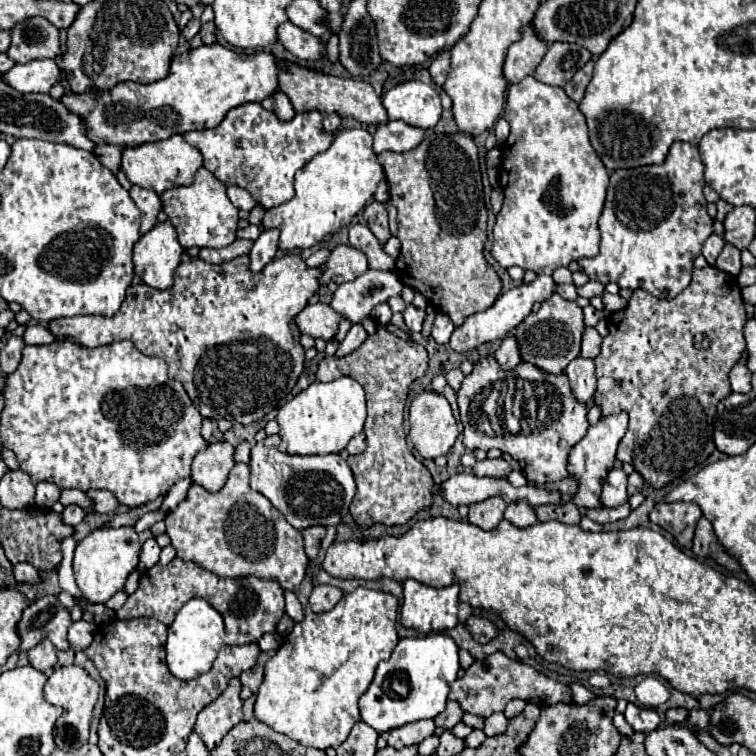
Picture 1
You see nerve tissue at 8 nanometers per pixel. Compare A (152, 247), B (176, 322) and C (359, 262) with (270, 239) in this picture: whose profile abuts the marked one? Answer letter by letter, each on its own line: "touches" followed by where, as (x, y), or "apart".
A: apart
B: touches (256, 271)
C: apart

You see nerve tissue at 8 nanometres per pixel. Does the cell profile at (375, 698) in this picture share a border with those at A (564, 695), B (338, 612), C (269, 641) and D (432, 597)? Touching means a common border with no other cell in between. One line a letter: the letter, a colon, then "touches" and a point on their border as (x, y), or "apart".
A: touches (450, 687)
B: touches (373, 678)
C: apart
D: touches (433, 631)

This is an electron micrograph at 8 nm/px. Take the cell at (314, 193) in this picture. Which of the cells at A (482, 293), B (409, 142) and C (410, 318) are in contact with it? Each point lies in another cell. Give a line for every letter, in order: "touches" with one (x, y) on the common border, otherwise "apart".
A: touches (381, 166)
B: touches (372, 143)
C: apart

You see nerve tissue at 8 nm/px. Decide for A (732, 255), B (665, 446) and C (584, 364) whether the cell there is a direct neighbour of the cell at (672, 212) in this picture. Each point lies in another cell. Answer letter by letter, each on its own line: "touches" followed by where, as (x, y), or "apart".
A: apart
B: touches (666, 298)
C: apart

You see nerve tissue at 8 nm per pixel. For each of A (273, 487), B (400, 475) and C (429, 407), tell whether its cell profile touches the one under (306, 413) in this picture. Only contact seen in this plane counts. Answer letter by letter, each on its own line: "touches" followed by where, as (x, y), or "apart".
A: touches (299, 454)
B: touches (359, 385)
C: apart

